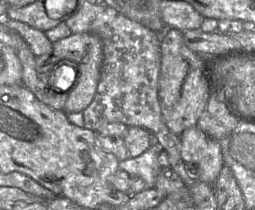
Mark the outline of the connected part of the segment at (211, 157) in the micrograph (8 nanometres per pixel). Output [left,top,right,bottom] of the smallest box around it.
[179,126,224,185]

